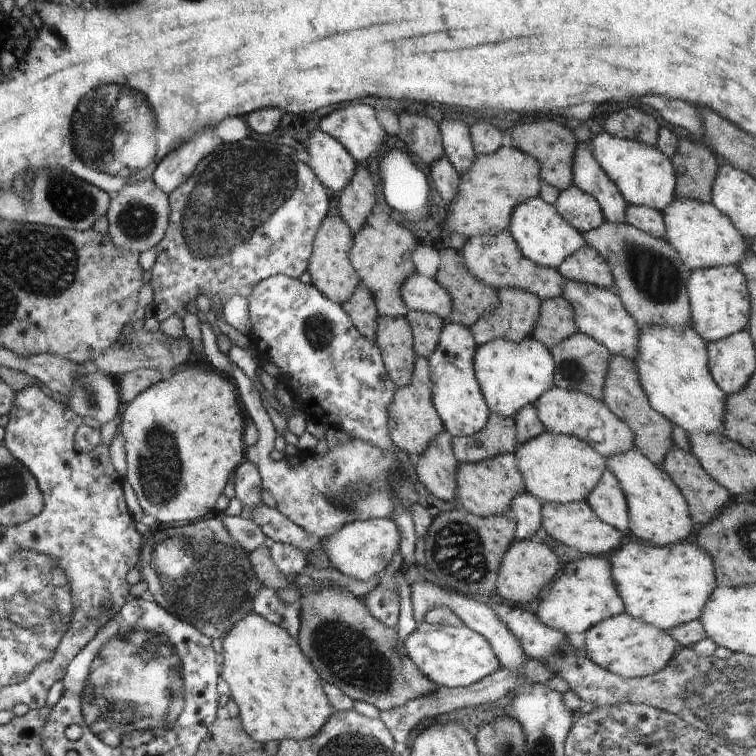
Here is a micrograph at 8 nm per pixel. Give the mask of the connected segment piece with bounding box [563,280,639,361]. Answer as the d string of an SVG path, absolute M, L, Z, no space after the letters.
M565 280L563 298L573 304L574 319L580 333L589 335L599 344L604 345L612 356L634 361L639 348L639 327L625 310L614 290Z

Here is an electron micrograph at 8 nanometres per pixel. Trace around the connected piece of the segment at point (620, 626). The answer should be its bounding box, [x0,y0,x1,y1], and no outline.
[584,613,679,678]

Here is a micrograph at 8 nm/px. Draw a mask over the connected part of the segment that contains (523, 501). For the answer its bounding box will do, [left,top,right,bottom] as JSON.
[511,491,542,540]

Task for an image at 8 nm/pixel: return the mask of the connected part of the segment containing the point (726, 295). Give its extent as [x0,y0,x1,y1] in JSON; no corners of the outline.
[687,265,751,343]

